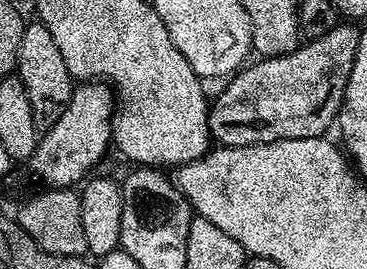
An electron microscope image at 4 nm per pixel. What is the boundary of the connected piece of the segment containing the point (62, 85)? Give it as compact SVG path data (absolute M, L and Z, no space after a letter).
M39 20L29 21L24 27L16 70L26 88L26 96L30 96L30 112L34 112L37 131L49 130L70 104L74 79L66 68L66 60L62 60L62 52L58 52L58 44L54 44L54 36L50 36Z

